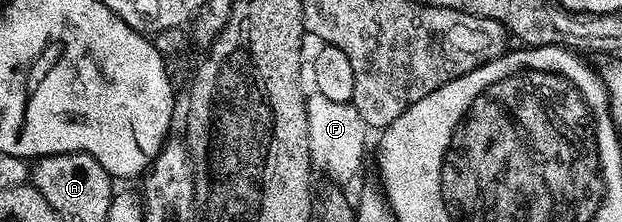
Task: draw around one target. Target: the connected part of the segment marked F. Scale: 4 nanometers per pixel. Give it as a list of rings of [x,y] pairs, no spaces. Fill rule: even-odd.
[[[312,91],[306,97],[308,108],[308,134],[310,159],[317,167],[325,170],[334,183],[345,184],[353,179],[361,168],[369,127],[350,102],[337,102]]]

